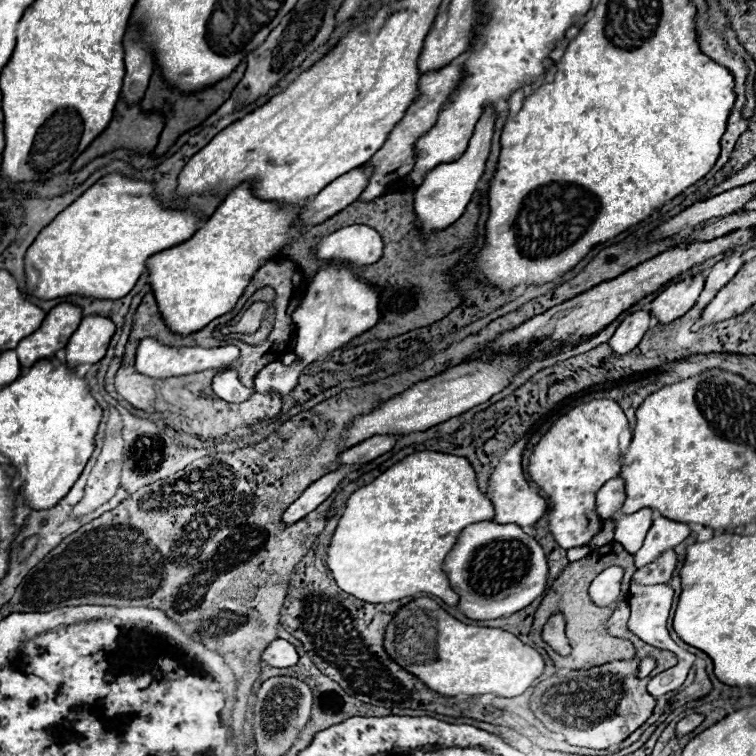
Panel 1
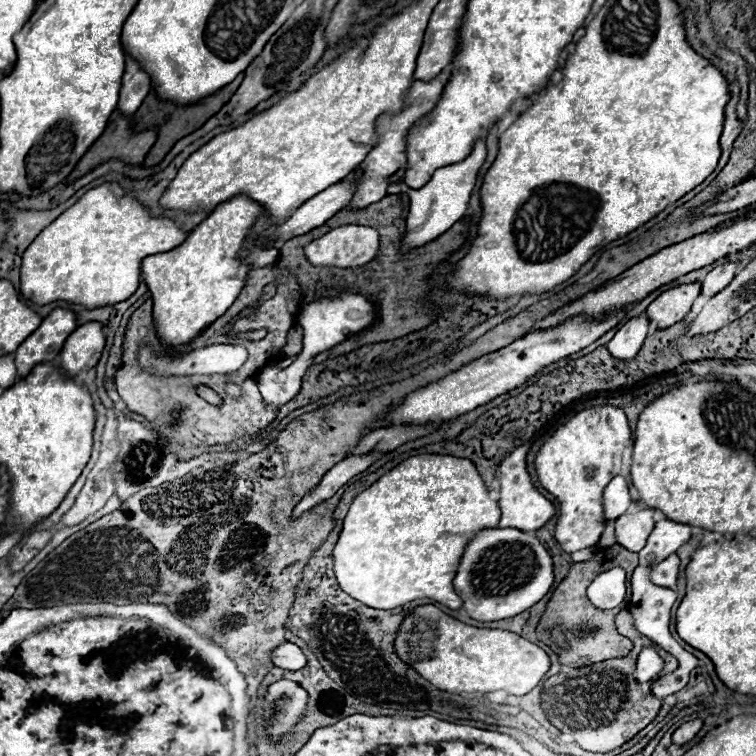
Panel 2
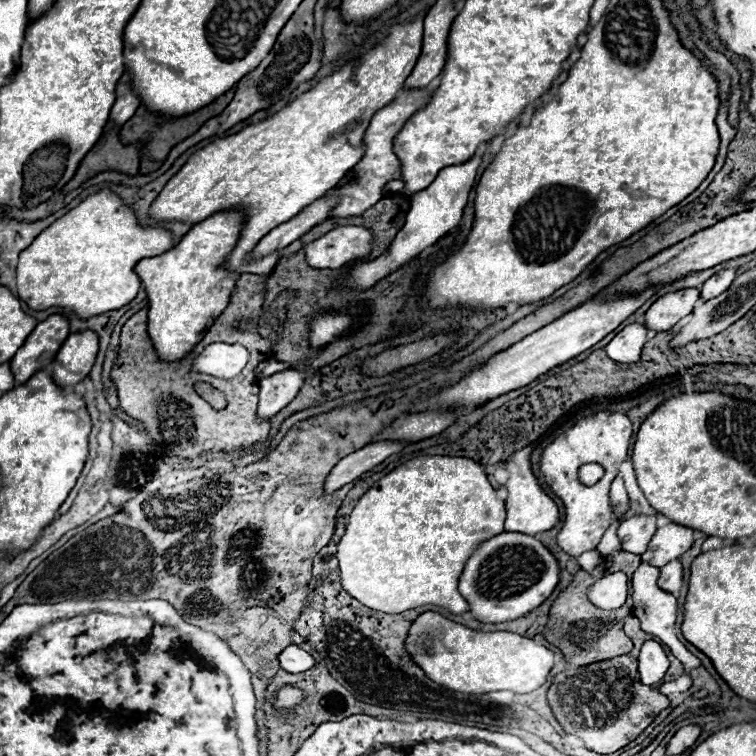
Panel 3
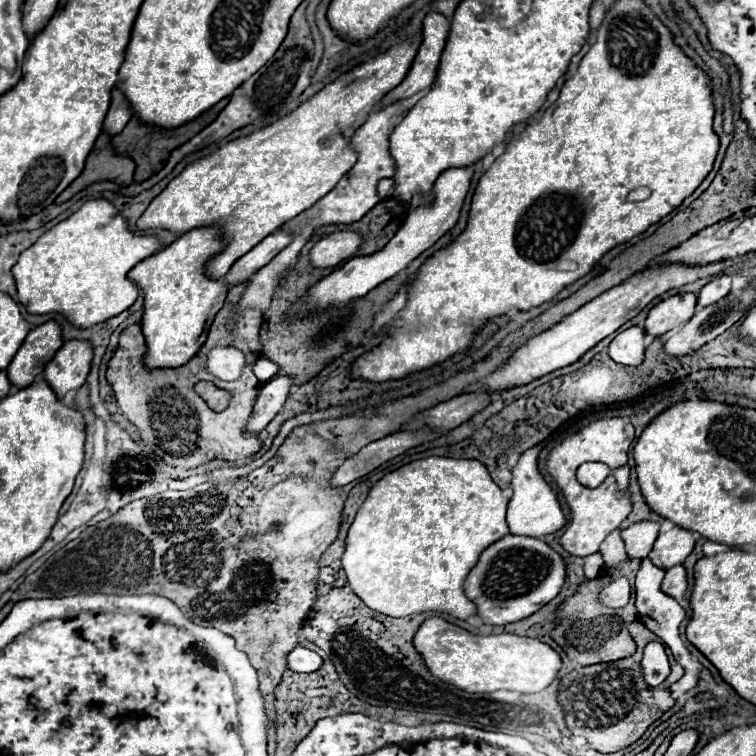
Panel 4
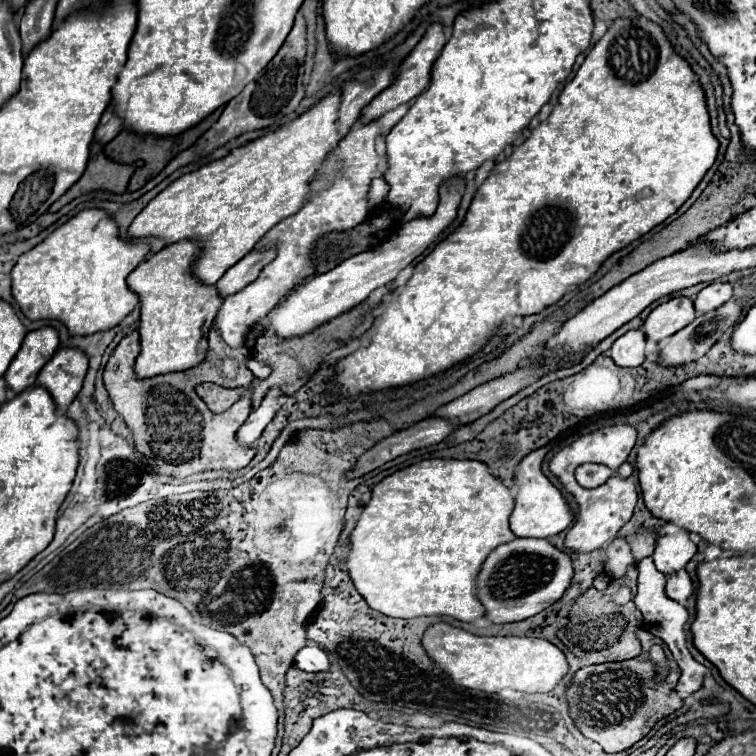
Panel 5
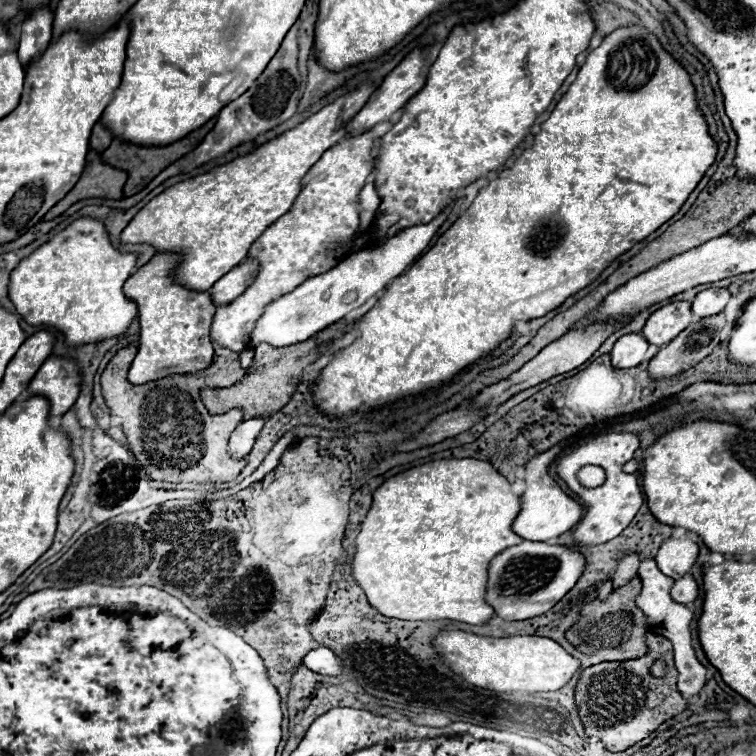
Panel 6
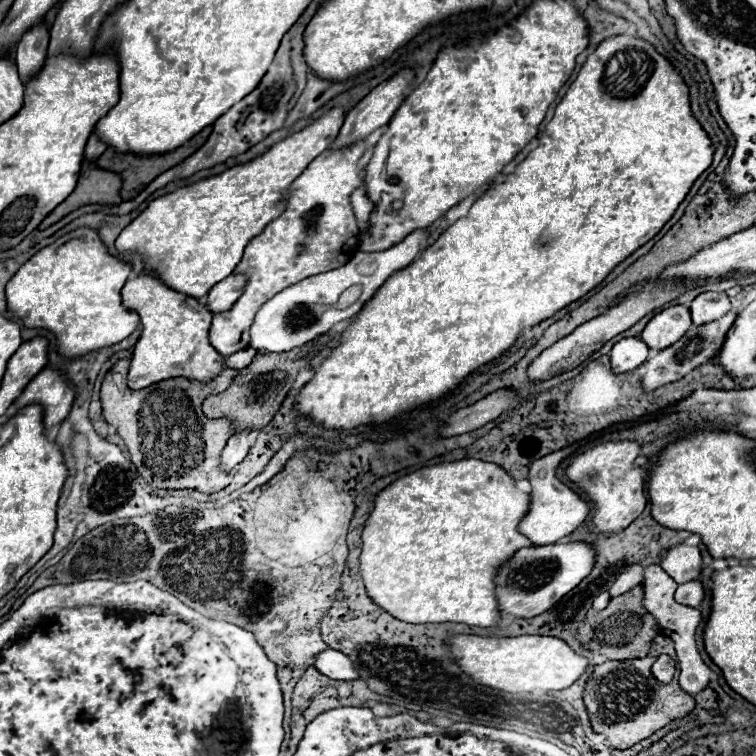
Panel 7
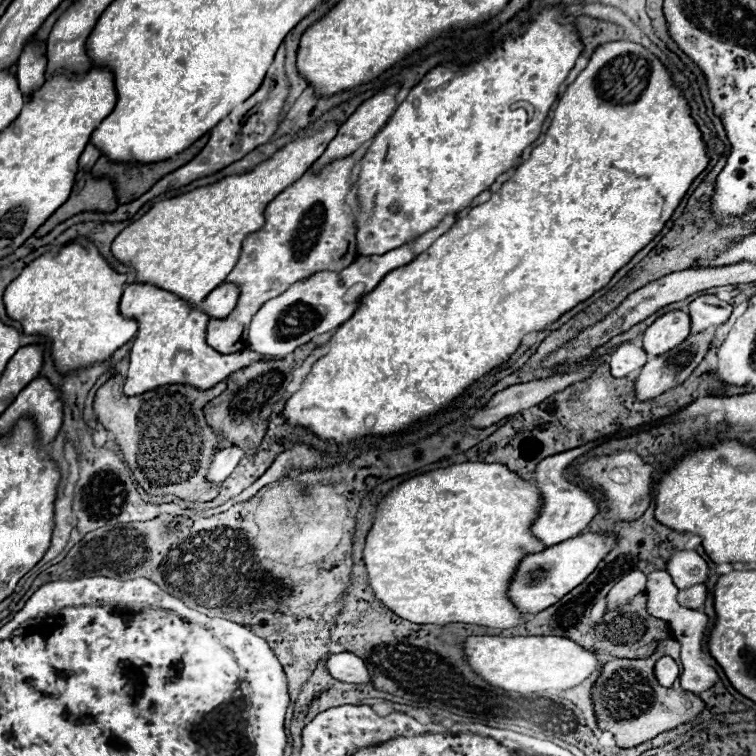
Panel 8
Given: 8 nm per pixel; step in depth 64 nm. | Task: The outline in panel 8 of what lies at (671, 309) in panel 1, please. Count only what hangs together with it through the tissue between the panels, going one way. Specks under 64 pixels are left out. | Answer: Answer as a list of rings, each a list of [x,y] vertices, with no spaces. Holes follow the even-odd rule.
[[[682,310],[666,312],[644,330],[642,334],[644,350],[648,354],[660,356],[678,346],[688,334],[690,334],[690,316]]]

